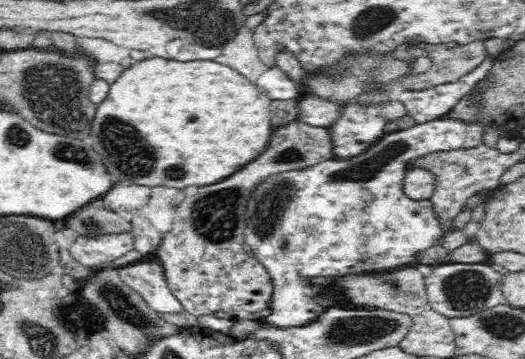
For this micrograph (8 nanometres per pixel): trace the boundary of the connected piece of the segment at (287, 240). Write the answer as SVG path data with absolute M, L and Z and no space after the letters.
M485 77L468 90L464 99L474 109L475 118L448 114L426 124L415 124L405 131L385 134L359 157L334 157L303 169L285 169L267 175L253 187L251 211L243 213L243 237L253 260L268 273L272 284L267 311L260 316L263 324L298 328L321 317L327 309L317 303L317 297L327 289L313 283L315 277L375 271L380 274L421 263L419 257L435 247L445 231L431 199L417 201L403 193L403 177L420 157L482 143L485 115L489 115L485 97L497 82L495 77Z

